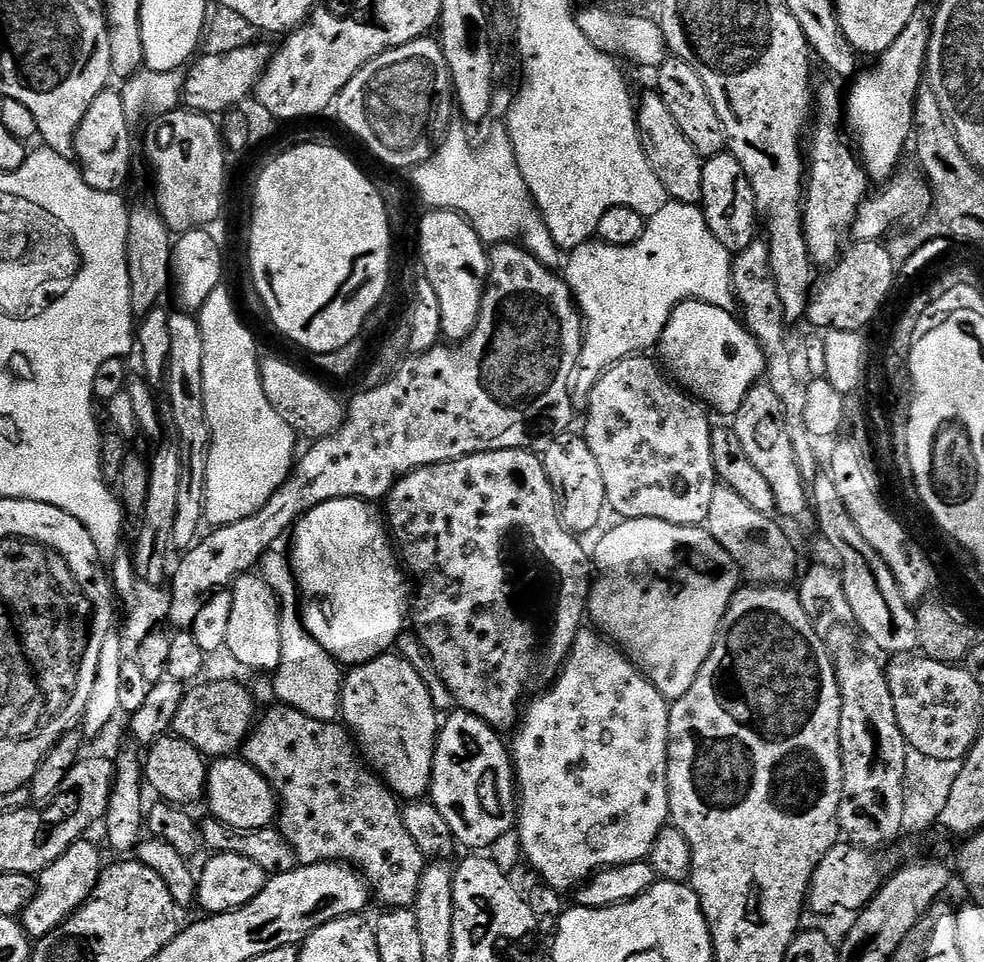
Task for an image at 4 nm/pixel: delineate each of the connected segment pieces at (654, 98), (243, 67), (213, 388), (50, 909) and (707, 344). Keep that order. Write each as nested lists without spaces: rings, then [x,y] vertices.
[[[648,90],[644,97],[639,97],[636,104],[636,128],[640,131],[642,150],[646,154],[646,162],[650,162],[650,170],[654,170],[658,182],[662,182],[671,199],[683,204],[697,204],[701,200],[702,170],[704,160],[690,146],[690,141],[682,130],[678,130],[678,122],[670,115],[666,102],[654,90]]]
[[[260,42],[250,43],[242,49],[230,50],[229,53],[201,55],[187,69],[183,103],[191,111],[203,112],[205,116],[213,118],[219,117],[229,109],[235,109],[255,93],[256,84],[264,77],[273,55],[273,49],[268,49]]]
[[[224,286],[210,294],[198,311],[202,326],[202,379],[205,381],[206,418],[209,434],[205,521],[211,527],[232,525],[260,508],[279,490],[288,479],[293,467],[292,440],[294,433],[290,425],[275,413],[274,407],[266,400],[260,377],[261,357],[256,357],[256,340],[252,332],[240,321],[236,304]]]
[[[85,838],[72,844],[66,854],[59,856],[51,866],[39,873],[34,898],[24,907],[22,913],[24,930],[29,937],[39,938],[50,934],[88,900],[88,895],[94,890],[102,871],[100,852],[90,841],[91,839]]]
[[[687,300],[672,311],[660,336],[659,352],[663,367],[683,391],[695,397],[701,405],[709,409],[717,408],[718,411],[728,414],[734,414],[740,408],[748,389],[766,372],[764,350],[760,341],[748,333],[747,328],[732,312],[722,310],[718,306],[710,306],[701,300]]]

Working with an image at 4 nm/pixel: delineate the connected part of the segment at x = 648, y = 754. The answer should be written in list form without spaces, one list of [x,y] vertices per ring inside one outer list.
[[[581,630],[574,638],[568,659],[564,661],[550,690],[539,693],[523,709],[522,719],[515,729],[516,737],[510,740],[512,764],[518,785],[518,832],[520,848],[528,859],[528,864],[556,892],[568,892],[580,887],[588,877],[603,868],[622,866],[630,862],[647,860],[652,853],[654,838],[669,823],[668,814],[668,710],[669,701],[649,682],[644,673],[628,659],[627,655],[613,641],[599,631]]]

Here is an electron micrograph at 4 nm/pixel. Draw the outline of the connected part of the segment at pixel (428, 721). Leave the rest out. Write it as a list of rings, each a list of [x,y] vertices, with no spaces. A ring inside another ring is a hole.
[[[400,654],[379,656],[365,664],[355,665],[349,672],[352,673],[349,676],[347,673],[342,680],[340,712],[343,723],[352,733],[363,759],[401,801],[411,802],[427,797],[431,786],[438,713],[430,698],[430,690],[426,690],[426,682],[422,682],[420,672],[414,670],[414,666],[410,666],[410,662]]]

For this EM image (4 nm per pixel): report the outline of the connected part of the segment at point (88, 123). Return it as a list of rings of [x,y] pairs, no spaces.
[[[106,90],[90,102],[86,118],[78,126],[76,135],[75,163],[80,169],[86,186],[103,192],[120,192],[132,172],[133,125],[126,120],[123,98],[119,91]]]

